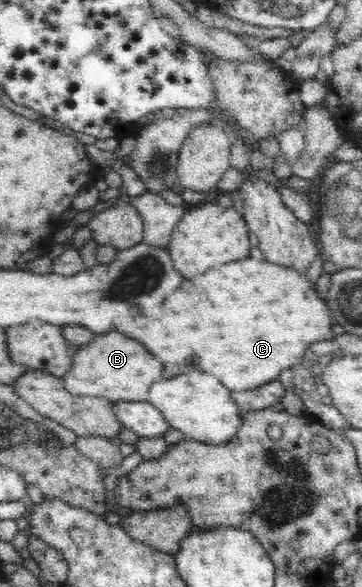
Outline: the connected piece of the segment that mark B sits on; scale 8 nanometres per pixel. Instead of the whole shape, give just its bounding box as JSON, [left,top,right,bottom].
[63,331,164,402]

